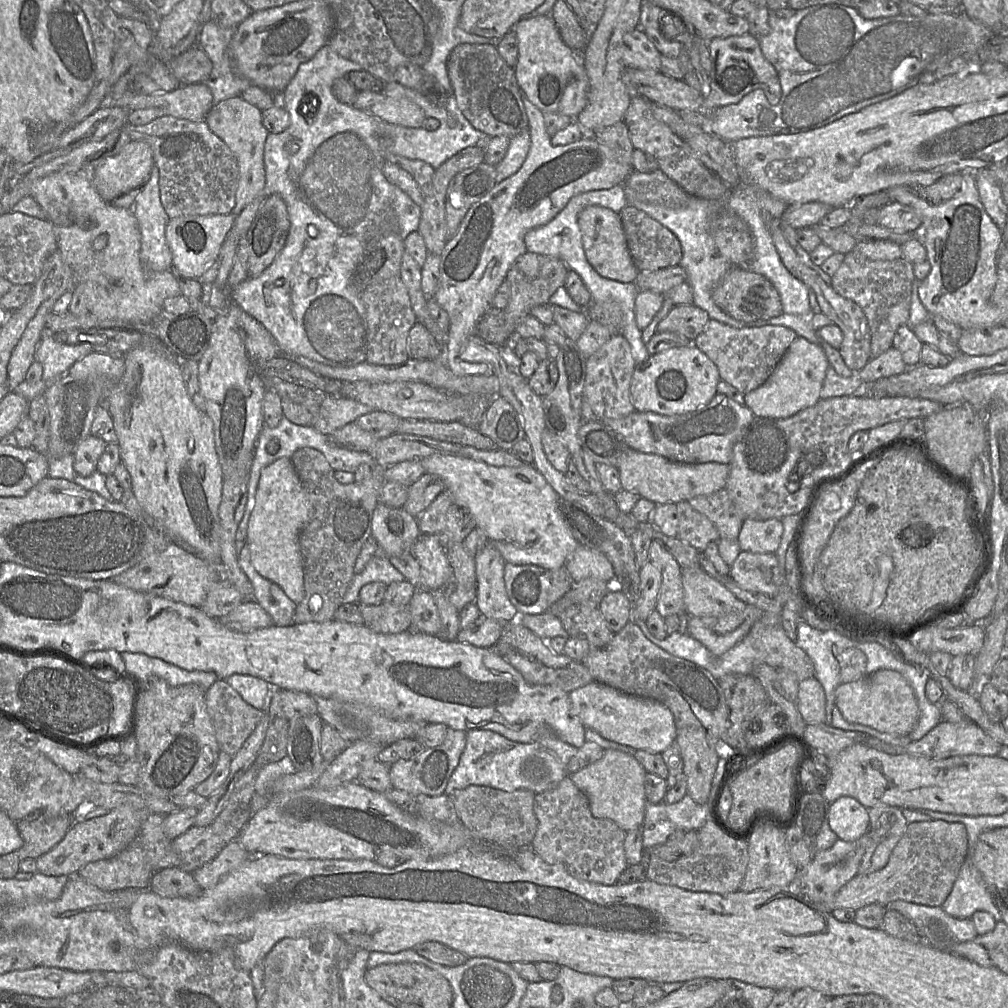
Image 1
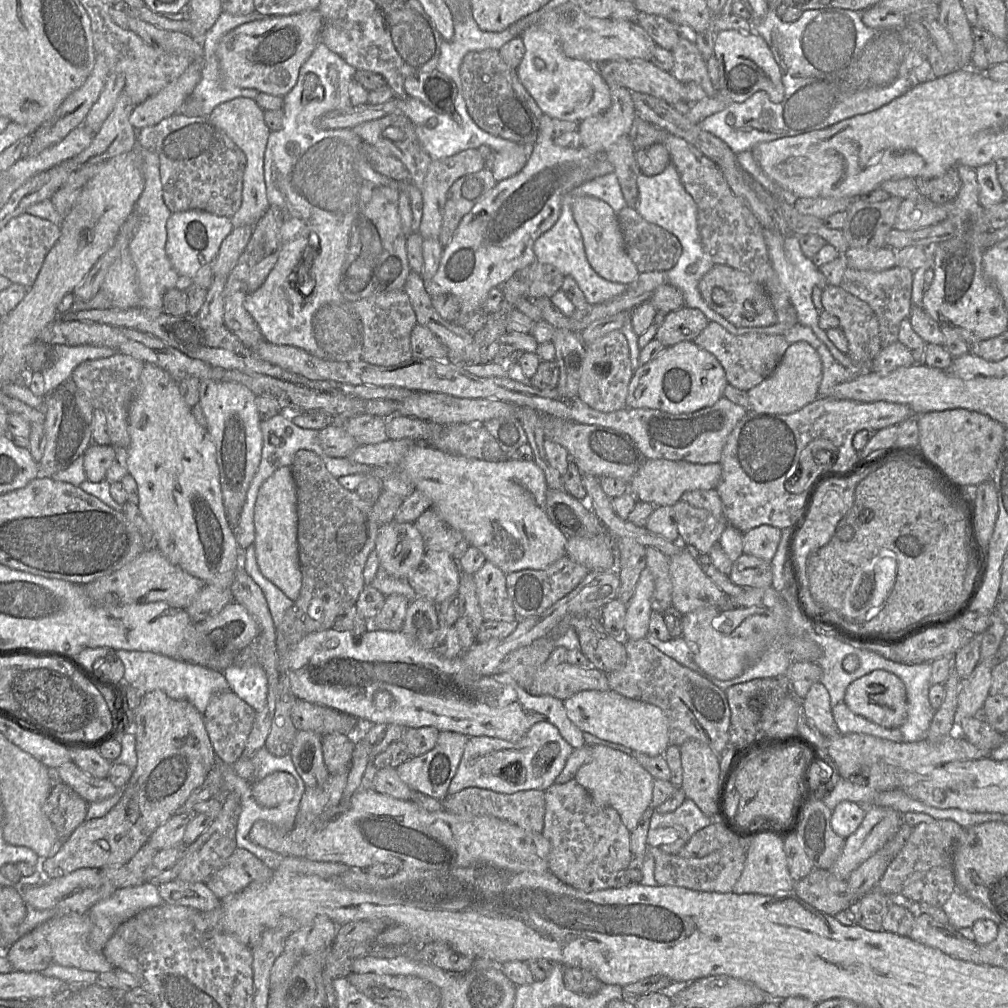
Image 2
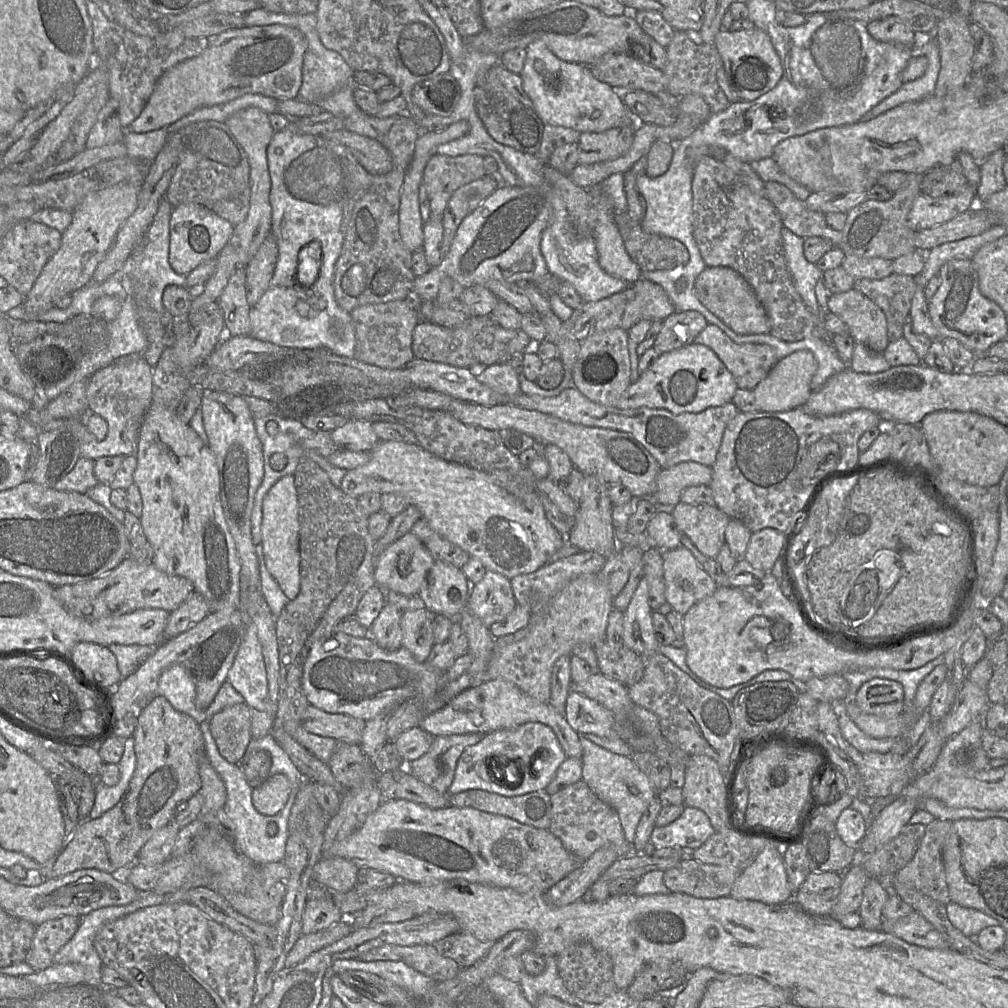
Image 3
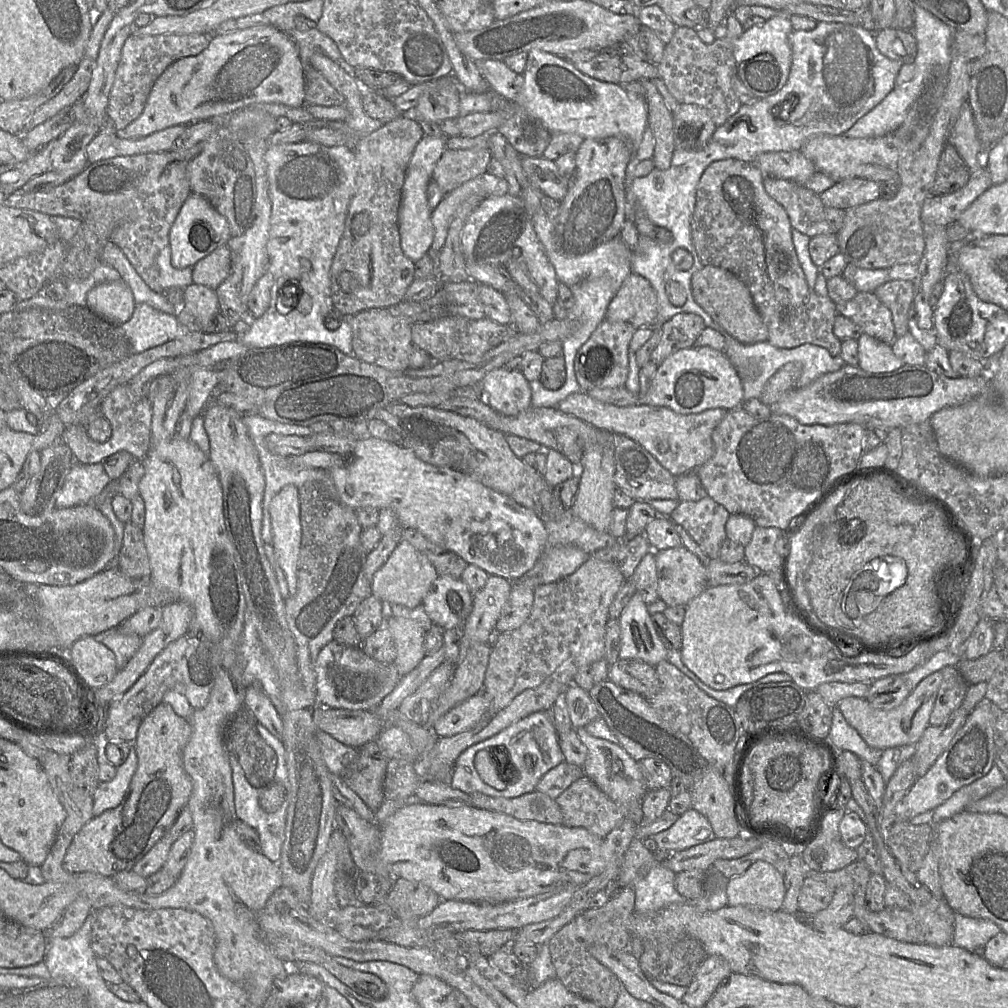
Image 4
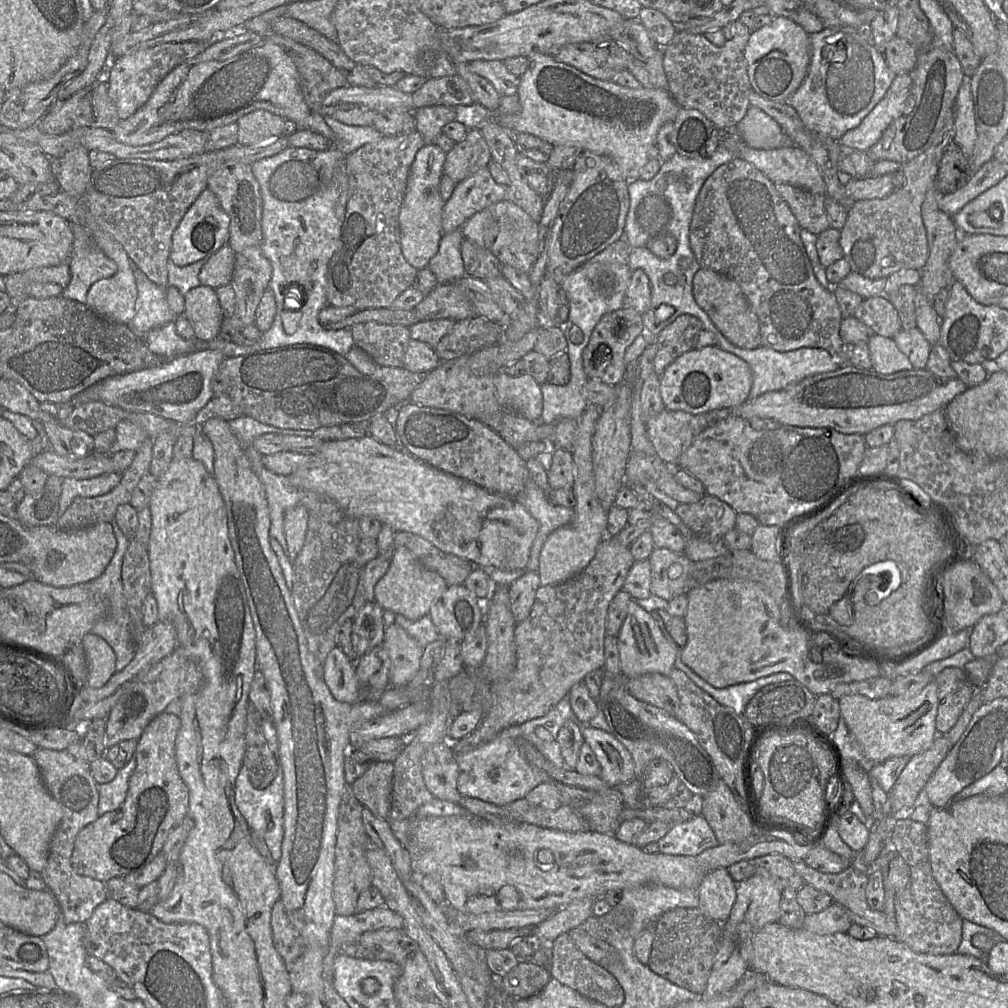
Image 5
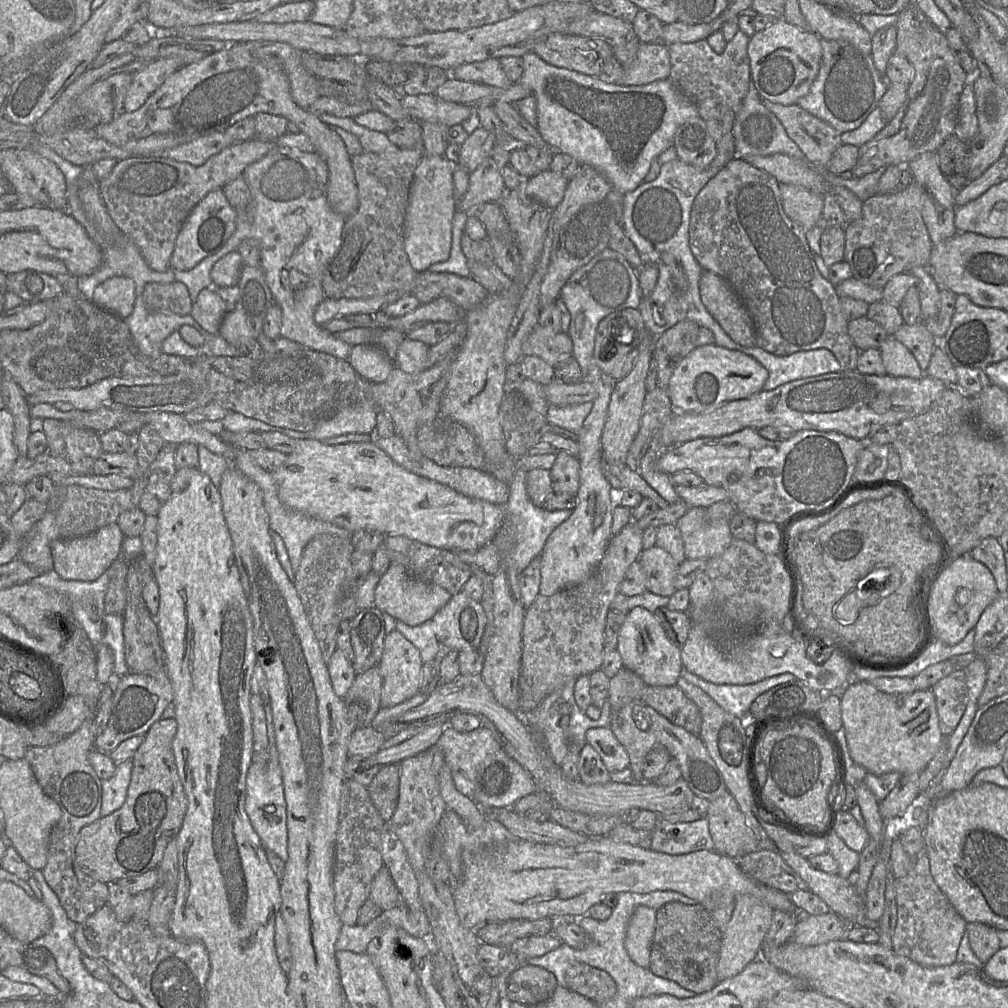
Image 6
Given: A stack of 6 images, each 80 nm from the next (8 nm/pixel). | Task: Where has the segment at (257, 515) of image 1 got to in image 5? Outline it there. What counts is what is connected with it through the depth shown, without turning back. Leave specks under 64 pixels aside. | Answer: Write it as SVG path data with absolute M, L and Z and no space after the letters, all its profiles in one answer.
M299 504L285 511L284 533L287 543L286 554L293 563L302 549L307 534L308 513L306 508Z

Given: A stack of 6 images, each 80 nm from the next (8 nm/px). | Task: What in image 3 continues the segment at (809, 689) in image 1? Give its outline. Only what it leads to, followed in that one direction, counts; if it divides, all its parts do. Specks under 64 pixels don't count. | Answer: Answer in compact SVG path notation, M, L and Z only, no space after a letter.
M818 702L817 718L819 731L826 735L827 739L844 753L847 753L858 769L858 766L862 764L863 753L854 748L843 737L838 725L837 716L833 711L833 704L831 702Z

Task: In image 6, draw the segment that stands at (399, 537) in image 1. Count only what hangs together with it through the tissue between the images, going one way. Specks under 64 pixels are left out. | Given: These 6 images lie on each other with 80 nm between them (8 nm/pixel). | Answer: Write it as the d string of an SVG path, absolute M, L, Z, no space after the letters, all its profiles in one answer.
M391 563L376 586L375 606L396 620L401 620L409 626L418 626L432 620L451 597L452 595L444 588L418 580L412 577L403 565Z

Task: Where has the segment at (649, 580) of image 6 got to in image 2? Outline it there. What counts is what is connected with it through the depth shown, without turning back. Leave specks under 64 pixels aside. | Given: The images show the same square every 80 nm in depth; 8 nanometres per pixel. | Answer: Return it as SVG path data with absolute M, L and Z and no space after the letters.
M687 549L669 559L672 606L682 615L726 601L726 594L702 571Z

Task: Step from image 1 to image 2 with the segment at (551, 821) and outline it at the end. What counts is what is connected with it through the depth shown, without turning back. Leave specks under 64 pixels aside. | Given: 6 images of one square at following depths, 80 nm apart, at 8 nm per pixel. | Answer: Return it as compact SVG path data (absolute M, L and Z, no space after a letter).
M577 781L553 783L545 791L542 835L549 840L549 871L562 882L585 892L614 888L617 876L630 867L630 832L618 812L600 807Z

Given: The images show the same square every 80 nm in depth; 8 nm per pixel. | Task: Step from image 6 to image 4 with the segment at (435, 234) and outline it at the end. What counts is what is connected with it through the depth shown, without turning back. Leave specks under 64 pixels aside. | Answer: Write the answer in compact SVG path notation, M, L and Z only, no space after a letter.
M423 136L416 145L406 170L398 211L398 228L402 251L413 263L429 253L433 242L434 228L431 221L433 210L428 204L427 188L432 181L434 168L446 150L446 142L442 138Z

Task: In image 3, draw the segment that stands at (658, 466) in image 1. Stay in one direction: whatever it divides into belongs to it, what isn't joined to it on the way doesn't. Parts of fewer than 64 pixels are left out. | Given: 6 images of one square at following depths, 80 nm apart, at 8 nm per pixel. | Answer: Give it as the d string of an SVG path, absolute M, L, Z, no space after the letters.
M682 462L662 468L657 477L657 489L648 497L652 503L677 505L682 492L691 486L709 485L712 467L698 462Z

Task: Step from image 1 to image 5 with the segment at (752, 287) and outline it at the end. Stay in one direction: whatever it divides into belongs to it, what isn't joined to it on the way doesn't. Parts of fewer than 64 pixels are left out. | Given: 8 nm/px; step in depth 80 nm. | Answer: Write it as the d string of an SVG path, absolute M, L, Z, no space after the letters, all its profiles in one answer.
M700 268L692 284L695 301L731 343L743 349L755 349L762 346L758 318L734 280L711 269Z

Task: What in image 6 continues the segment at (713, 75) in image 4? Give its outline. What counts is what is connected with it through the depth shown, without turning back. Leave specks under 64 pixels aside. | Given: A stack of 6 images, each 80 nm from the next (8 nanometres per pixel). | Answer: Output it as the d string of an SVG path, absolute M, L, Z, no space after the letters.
M739 29L720 54L710 47L706 39L668 46L671 64L669 79L683 96L696 105L704 120L719 121L721 104L728 104L735 114L740 108L751 81L747 52L749 41L750 37Z

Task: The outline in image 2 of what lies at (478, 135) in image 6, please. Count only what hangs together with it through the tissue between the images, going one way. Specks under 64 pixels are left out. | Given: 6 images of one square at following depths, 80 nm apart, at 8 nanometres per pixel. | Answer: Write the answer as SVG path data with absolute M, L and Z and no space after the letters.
M467 149L451 157L432 160L424 179L423 215L419 233L424 239L439 238L447 193L460 177L485 168L478 149Z

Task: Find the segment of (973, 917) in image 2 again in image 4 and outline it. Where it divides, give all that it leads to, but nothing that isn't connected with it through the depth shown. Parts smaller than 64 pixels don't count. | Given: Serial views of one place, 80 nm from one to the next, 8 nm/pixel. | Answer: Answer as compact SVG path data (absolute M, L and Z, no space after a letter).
M955 913L953 945L976 952L976 950L982 950L1000 931L1000 927L991 920Z

